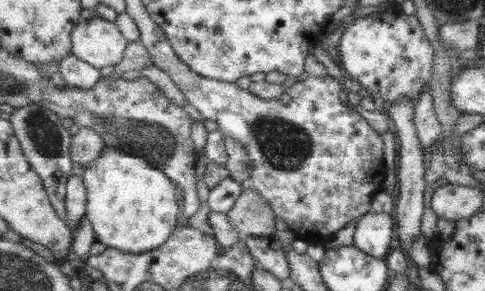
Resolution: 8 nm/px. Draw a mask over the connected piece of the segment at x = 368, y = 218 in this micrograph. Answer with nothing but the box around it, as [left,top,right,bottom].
[353,211,396,258]

